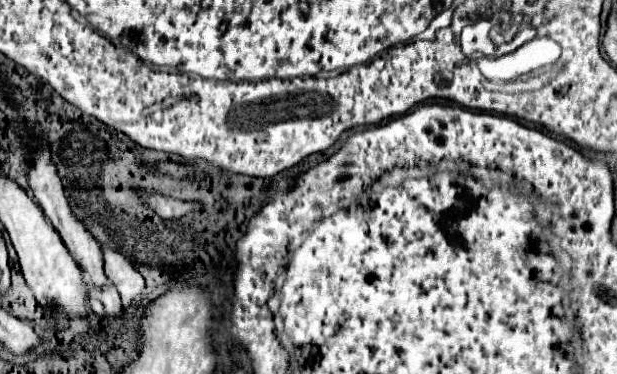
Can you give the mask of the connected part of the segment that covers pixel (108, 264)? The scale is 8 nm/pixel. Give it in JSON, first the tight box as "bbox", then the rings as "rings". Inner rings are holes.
{"bbox":[103,247,145,311],"rings":[[[103,247],[103,257],[105,257],[105,275],[117,287],[123,301],[123,309],[129,311],[131,307],[137,307],[145,293],[145,281],[139,275],[139,271],[135,271],[135,267],[131,267],[131,263],[123,259],[123,255],[111,251],[109,247]]]}

